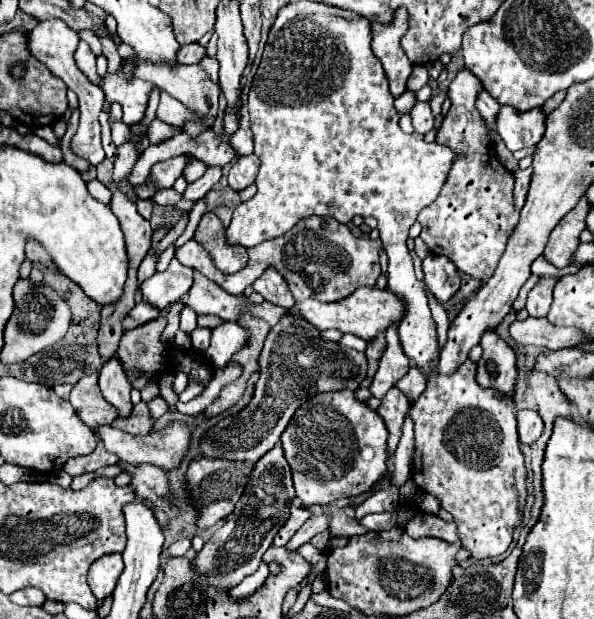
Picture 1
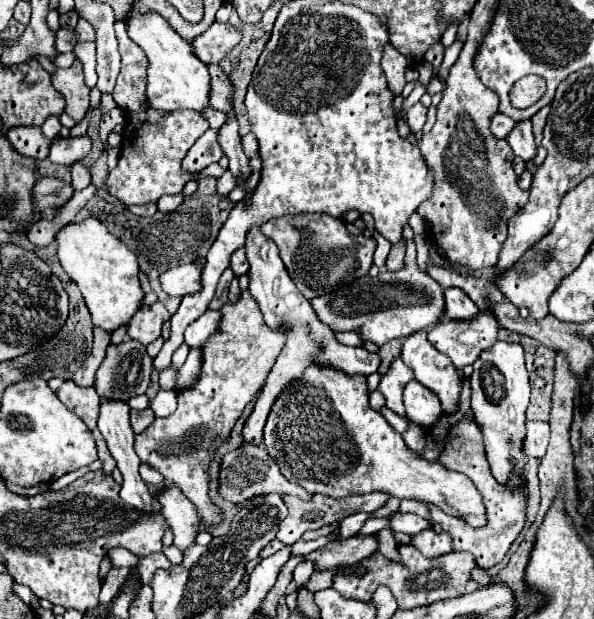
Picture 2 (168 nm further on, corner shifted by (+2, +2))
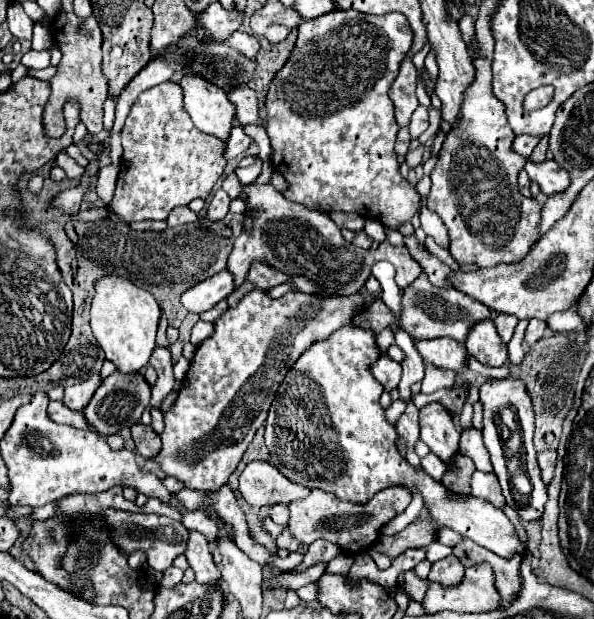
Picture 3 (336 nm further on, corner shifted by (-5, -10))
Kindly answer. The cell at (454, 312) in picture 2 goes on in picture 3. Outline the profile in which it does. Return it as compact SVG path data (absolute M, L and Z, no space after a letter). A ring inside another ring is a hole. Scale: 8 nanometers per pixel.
M491 318L479 320L469 328L465 348L473 358L489 366L501 366L507 362L507 344L497 334Z

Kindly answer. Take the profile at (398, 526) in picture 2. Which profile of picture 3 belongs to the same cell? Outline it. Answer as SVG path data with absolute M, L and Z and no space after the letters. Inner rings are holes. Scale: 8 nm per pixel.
M439 528L437 534L435 534L435 540L441 542L441 544L445 544L445 546L455 546L461 538L463 538L463 536L459 536L459 534L457 534L455 530L451 530L451 528Z

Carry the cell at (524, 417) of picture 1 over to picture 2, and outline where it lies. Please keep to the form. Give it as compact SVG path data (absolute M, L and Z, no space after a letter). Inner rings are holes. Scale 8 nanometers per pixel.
M526 422L526 440L524 440L524 452L530 458L540 458L544 456L548 448L548 438L550 438L550 428L548 422Z

